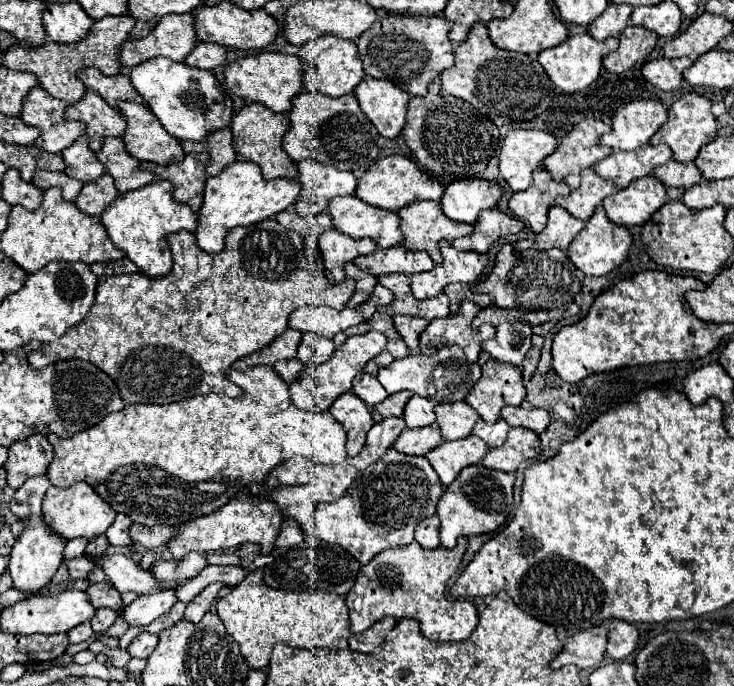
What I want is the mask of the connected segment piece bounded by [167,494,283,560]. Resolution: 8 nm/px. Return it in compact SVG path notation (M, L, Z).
M239 494L231 500L231 504L225 504L217 512L211 512L207 516L201 516L199 520L191 520L179 526L175 536L169 540L167 548L175 560L183 560L183 556L189 554L191 550L197 550L197 552L231 550L231 548L241 546L243 542L257 542L263 548L271 550L279 534L281 522L283 522L283 514L273 500L257 498L251 494Z

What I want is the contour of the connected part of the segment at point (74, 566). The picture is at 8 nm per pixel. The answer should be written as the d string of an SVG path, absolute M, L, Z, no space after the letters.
M81 556L81 558L75 558L75 560L65 560L65 564L69 566L69 574L77 580L77 578L87 578L87 574L93 572L93 568L97 566L95 560L87 558L87 556Z

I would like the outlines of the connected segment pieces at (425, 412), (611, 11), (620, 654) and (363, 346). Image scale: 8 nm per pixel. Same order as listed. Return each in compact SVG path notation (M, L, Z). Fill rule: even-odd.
M413 396L407 406L405 406L405 424L407 428L419 428L419 426L429 426L435 422L435 412L433 404L421 396Z
M609 4L607 10L589 24L589 34L595 40L605 40L609 36L619 38L621 32L627 28L629 18L631 18L633 6L621 6L621 4Z
M613 620L609 624L609 644L607 656L613 660L627 658L639 644L639 632L635 624L627 624L623 620Z
M367 332L363 336L351 336L345 340L343 346L339 346L335 350L335 354L331 356L331 360L327 360L325 364L321 366L313 366L311 372L303 372L291 386L289 386L289 392L291 392L291 400L295 402L297 408L301 410L309 410L309 412L327 412L331 408L331 404L341 396L341 394L347 394L351 392L351 384L355 380L355 376L359 376L365 368L365 364L369 360L373 360L375 356L379 356L383 350L385 350L385 344L387 344L387 338L381 334L381 332Z

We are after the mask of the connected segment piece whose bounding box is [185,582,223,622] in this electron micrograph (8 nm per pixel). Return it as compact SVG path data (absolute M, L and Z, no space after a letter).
M219 582L207 586L193 602L187 604L185 618L187 618L189 622L199 622L199 620L205 616L205 612L211 608L211 604L213 604L213 600L217 598L217 594L219 594L221 588L223 588L223 584L219 584Z

